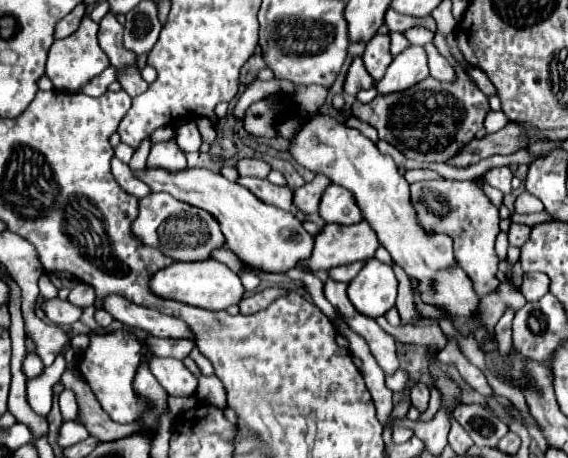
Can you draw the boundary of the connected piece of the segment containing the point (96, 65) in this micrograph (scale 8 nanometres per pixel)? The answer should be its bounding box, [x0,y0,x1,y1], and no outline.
[47,18,109,94]

